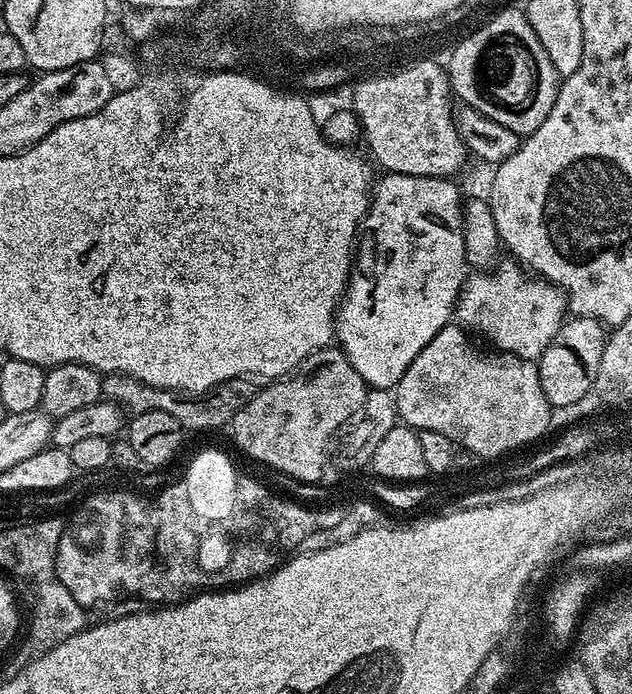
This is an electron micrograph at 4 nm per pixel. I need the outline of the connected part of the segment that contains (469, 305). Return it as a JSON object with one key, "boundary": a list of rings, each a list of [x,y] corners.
{"boundary":[[[501,262],[491,270],[473,271],[465,279],[454,320],[469,333],[489,340],[493,349],[538,361],[566,321],[566,297],[549,280],[529,274],[515,262]]]}

